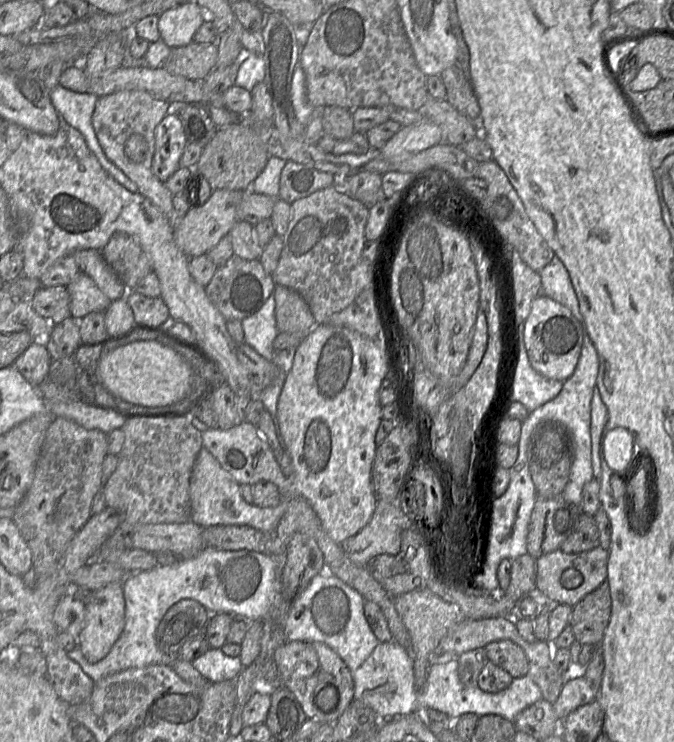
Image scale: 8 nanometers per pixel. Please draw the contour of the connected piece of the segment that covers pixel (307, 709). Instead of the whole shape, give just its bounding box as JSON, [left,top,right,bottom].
[273,641,354,723]

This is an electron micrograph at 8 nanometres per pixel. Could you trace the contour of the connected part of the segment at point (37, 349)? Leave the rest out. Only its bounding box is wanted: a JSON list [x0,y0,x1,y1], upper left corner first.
[14,342,51,386]

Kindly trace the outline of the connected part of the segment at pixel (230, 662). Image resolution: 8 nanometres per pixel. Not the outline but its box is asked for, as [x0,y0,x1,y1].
[192,648,243,681]

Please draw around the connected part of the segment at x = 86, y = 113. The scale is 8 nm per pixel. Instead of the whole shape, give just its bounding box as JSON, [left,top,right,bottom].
[49,85,138,193]

